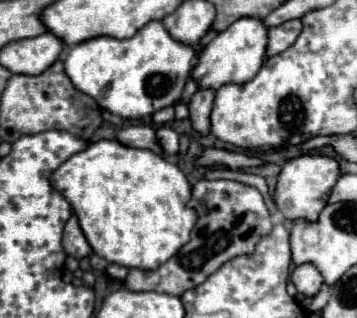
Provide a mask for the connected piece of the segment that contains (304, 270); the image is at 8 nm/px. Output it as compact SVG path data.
M299 265L291 273L291 281L301 295L315 297L323 287L323 277L313 265Z

